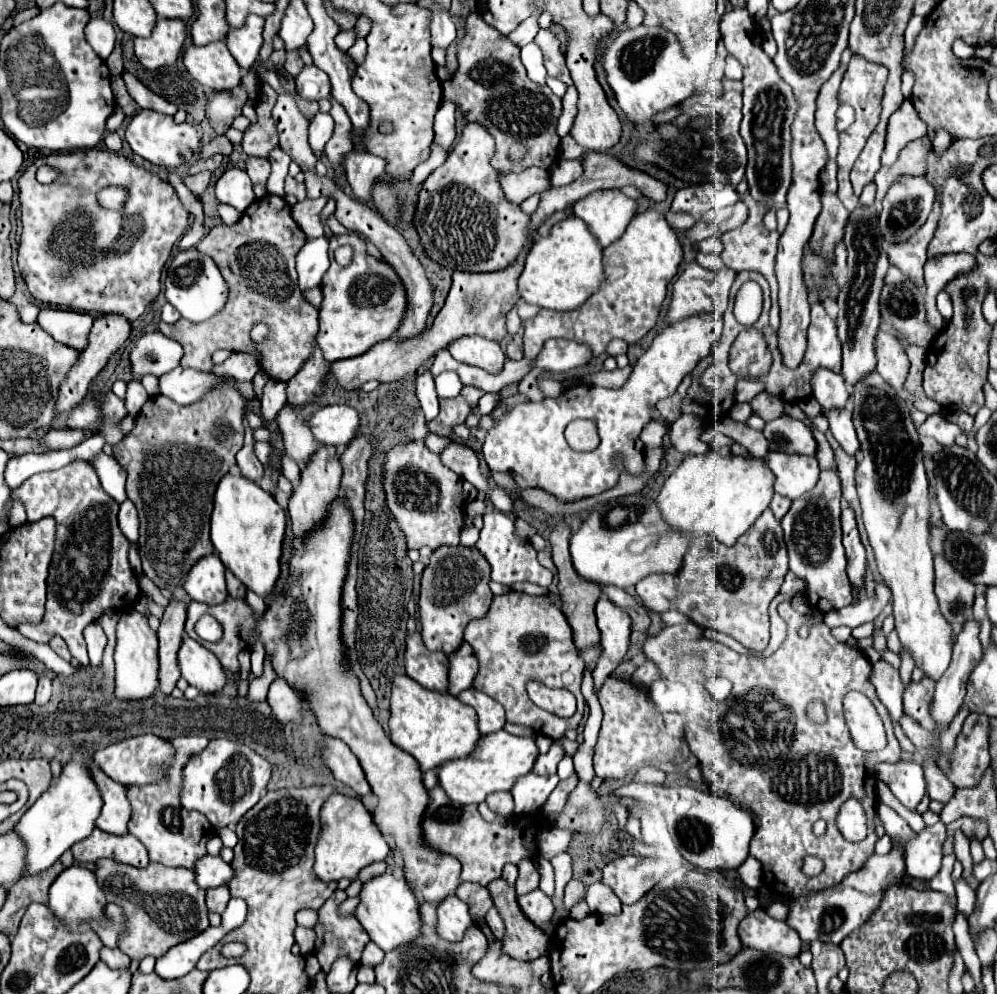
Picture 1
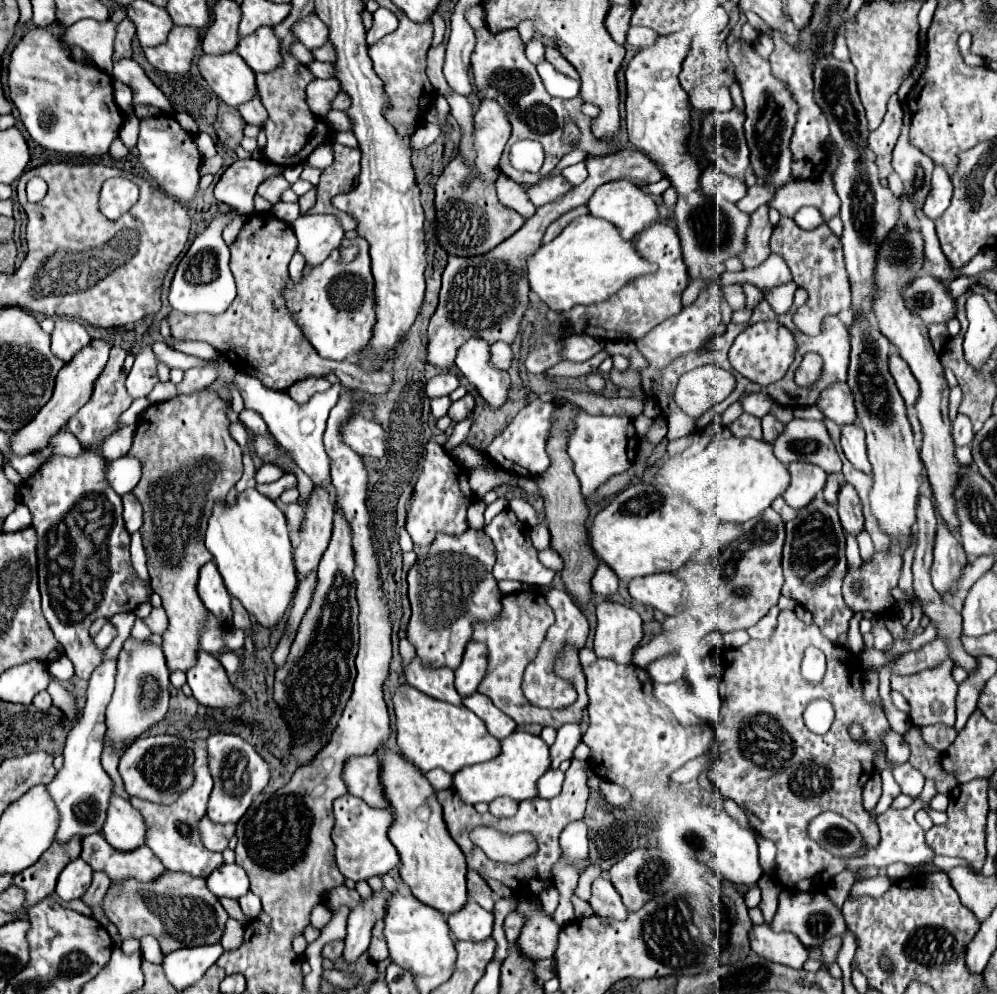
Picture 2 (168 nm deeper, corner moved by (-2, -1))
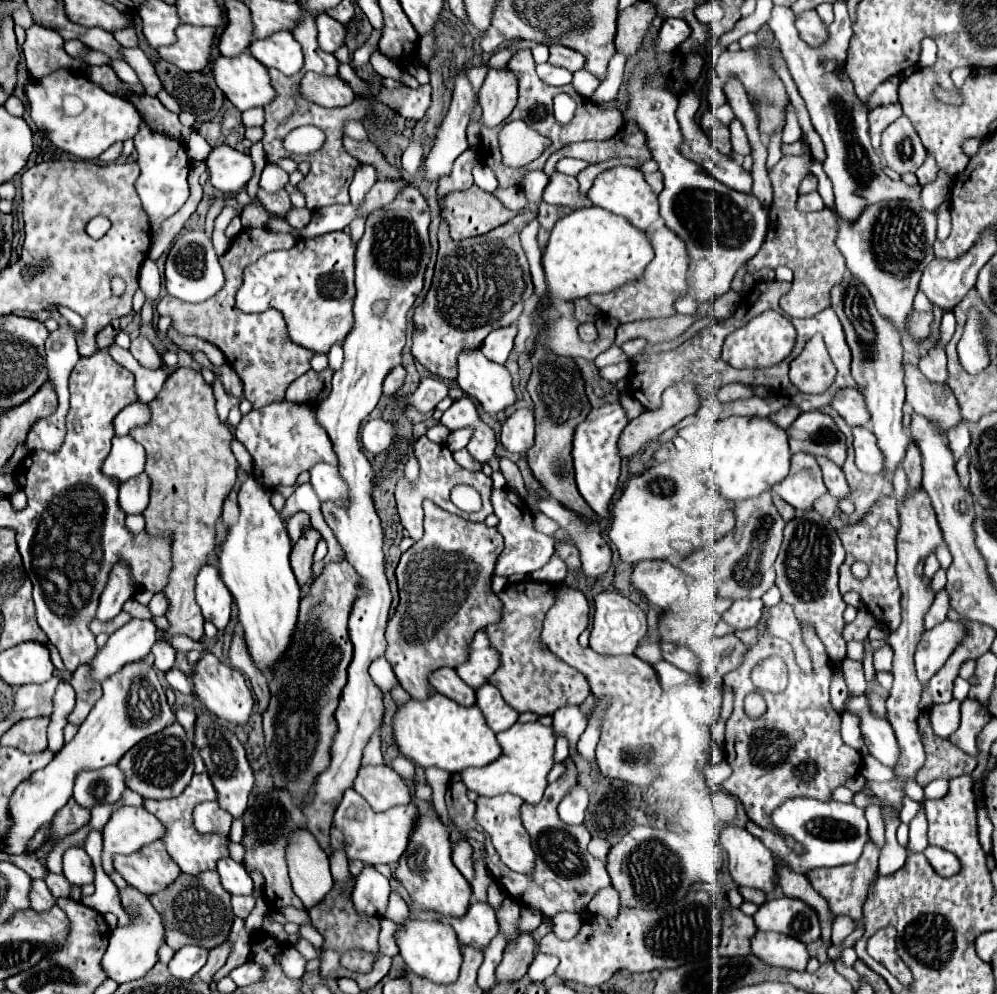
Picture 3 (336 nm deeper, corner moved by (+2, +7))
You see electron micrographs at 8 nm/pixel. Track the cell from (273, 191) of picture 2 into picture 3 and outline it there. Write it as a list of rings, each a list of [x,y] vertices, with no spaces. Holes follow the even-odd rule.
[[[258,190],[258,200],[262,202],[262,206],[268,212],[272,212],[276,216],[286,216],[290,212],[290,208],[292,208],[292,202],[290,202],[290,198],[288,198],[286,192],[276,192],[276,194],[268,196],[268,194],[264,194],[264,192]]]

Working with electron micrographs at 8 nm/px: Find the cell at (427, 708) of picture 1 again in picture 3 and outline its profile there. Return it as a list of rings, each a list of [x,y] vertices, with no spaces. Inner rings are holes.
[[[432,694],[428,700],[408,700],[398,708],[394,716],[394,738],[400,754],[414,760],[418,766],[436,766],[450,774],[470,766],[486,766],[502,754],[496,734],[488,728],[478,706],[464,708],[442,694]]]

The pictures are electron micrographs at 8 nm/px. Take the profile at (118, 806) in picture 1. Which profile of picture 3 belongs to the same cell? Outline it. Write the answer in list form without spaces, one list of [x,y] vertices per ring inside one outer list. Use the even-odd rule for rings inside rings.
[[[120,806],[102,830],[104,871],[108,874],[114,871],[112,865],[114,854],[134,854],[140,848],[152,844],[154,840],[164,838],[164,834],[166,834],[164,824],[160,824],[160,820],[146,808]]]

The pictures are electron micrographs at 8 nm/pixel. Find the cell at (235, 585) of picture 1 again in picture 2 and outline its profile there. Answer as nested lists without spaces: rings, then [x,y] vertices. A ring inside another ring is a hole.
[[[232,598],[232,626],[242,628],[242,630],[250,630],[250,614],[242,608],[242,604],[238,600]]]

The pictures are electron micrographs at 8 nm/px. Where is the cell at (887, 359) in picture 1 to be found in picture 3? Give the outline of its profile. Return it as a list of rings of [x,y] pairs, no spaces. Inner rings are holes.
[[[906,364],[904,372],[906,372],[904,376],[906,404],[912,406],[916,414],[922,414],[924,418],[928,418],[944,434],[950,428],[964,422],[964,418],[960,416],[958,400],[952,388],[948,388],[948,384],[936,384],[926,380],[924,374],[912,364]]]

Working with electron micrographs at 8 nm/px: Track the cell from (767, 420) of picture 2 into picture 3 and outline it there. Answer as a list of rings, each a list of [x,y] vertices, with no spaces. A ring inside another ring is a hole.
[[[790,404],[790,406],[782,408],[782,410],[778,410],[776,414],[772,414],[770,418],[772,418],[780,428],[788,428],[788,426],[798,418],[798,414],[800,414],[800,410]]]

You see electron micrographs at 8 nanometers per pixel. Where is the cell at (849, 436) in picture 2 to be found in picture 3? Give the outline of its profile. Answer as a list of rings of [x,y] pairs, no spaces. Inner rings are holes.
[[[854,428],[856,466],[866,474],[884,474],[884,456],[870,428]]]

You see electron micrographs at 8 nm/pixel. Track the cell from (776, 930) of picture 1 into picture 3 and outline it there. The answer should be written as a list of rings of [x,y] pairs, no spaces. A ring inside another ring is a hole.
[[[756,932],[752,938],[752,954],[756,954],[768,966],[780,966],[796,972],[804,972],[810,960],[806,946],[792,936],[778,932]]]

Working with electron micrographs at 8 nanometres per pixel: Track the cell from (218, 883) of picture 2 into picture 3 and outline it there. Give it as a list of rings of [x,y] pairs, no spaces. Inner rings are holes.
[[[224,858],[218,864],[218,874],[222,878],[222,886],[230,892],[230,894],[240,894],[240,896],[248,896],[254,890],[252,878],[248,876],[244,864],[234,862],[232,858]]]

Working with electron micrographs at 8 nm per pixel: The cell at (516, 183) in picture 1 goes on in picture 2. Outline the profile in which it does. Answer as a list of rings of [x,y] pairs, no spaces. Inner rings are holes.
[[[556,174],[556,176],[550,176],[550,178],[546,178],[546,180],[530,186],[530,188],[526,190],[526,194],[528,194],[528,200],[530,200],[534,206],[542,206],[542,204],[548,204],[548,202],[556,200],[558,196],[562,196],[562,194],[568,192],[570,188],[572,188],[572,186],[570,186],[560,174]]]

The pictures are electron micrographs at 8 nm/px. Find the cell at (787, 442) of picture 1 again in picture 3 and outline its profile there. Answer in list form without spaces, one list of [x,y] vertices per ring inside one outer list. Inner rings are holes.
[[[820,410],[802,412],[786,432],[792,454],[806,452],[812,456],[826,456],[838,466],[844,464],[846,436],[838,430],[836,422],[828,414]]]

